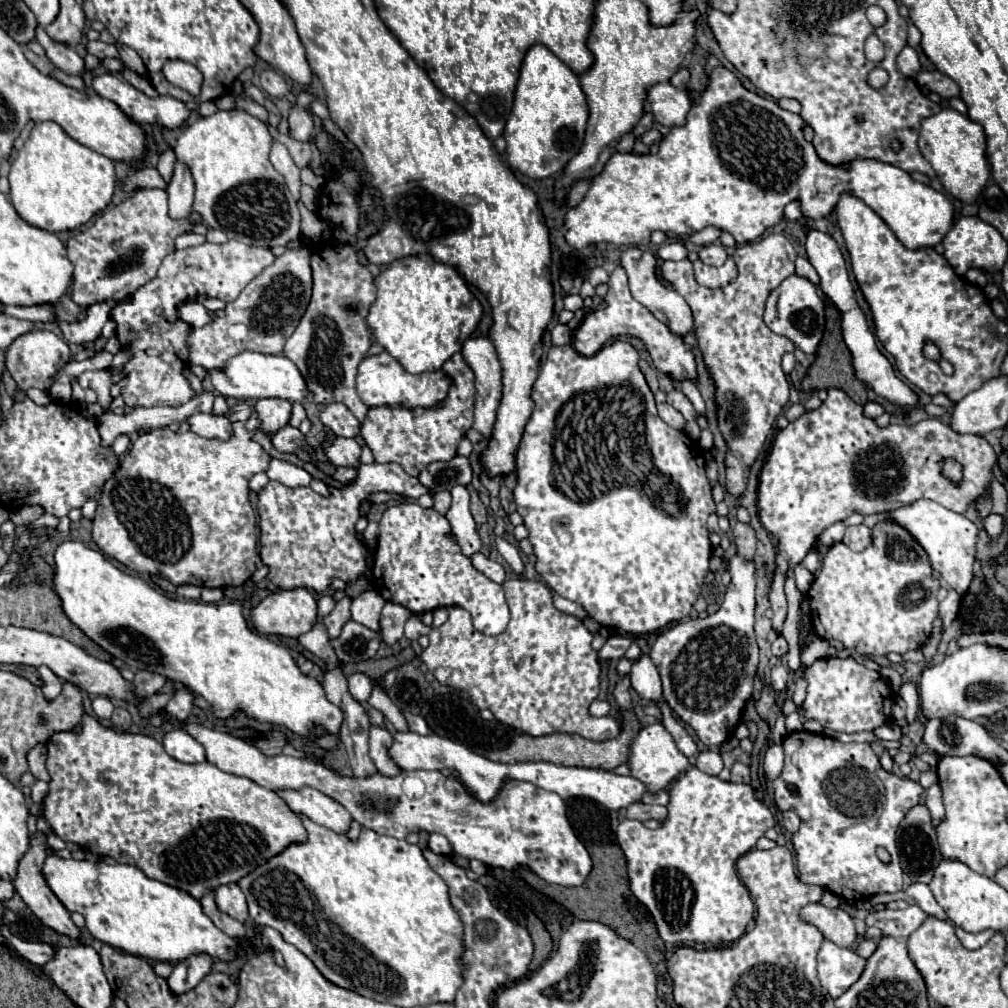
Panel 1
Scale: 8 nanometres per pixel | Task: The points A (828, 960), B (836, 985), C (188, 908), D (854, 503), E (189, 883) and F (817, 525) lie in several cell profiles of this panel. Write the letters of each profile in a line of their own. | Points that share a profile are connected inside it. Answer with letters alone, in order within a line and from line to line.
A B
C
D F
E

